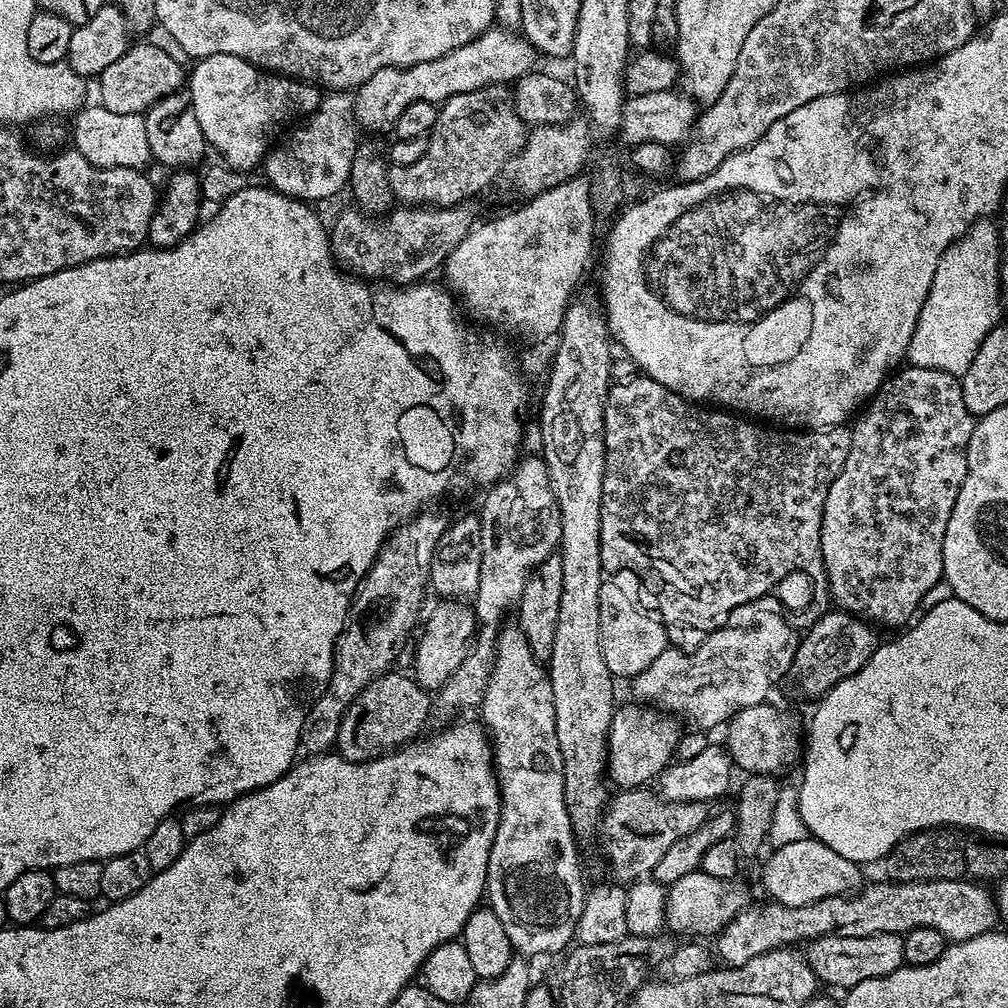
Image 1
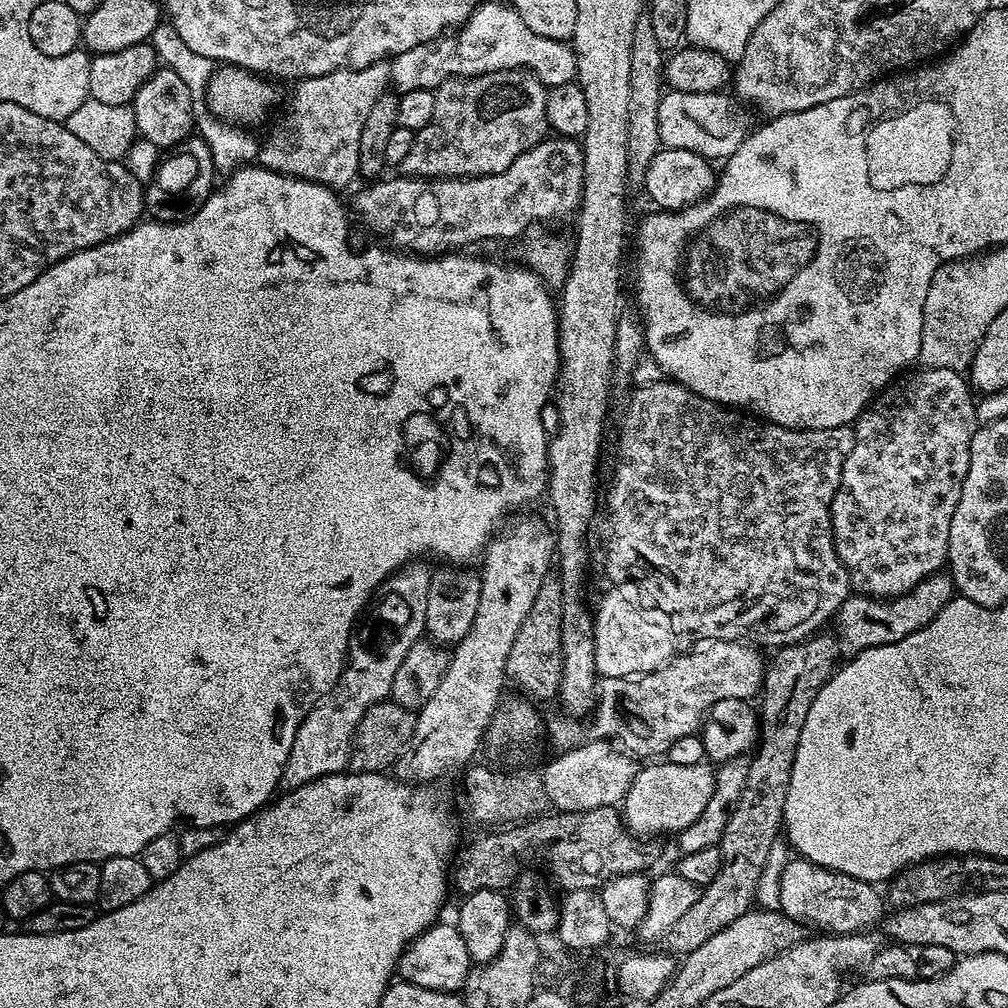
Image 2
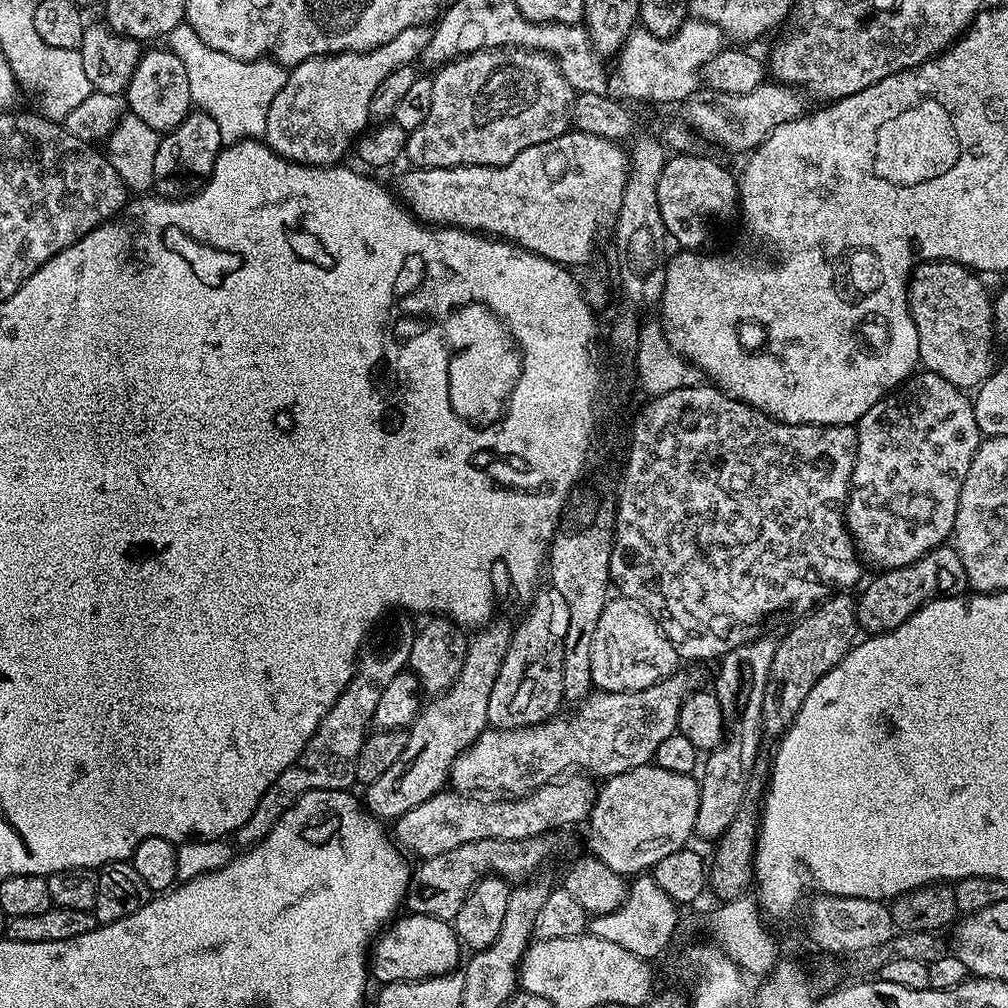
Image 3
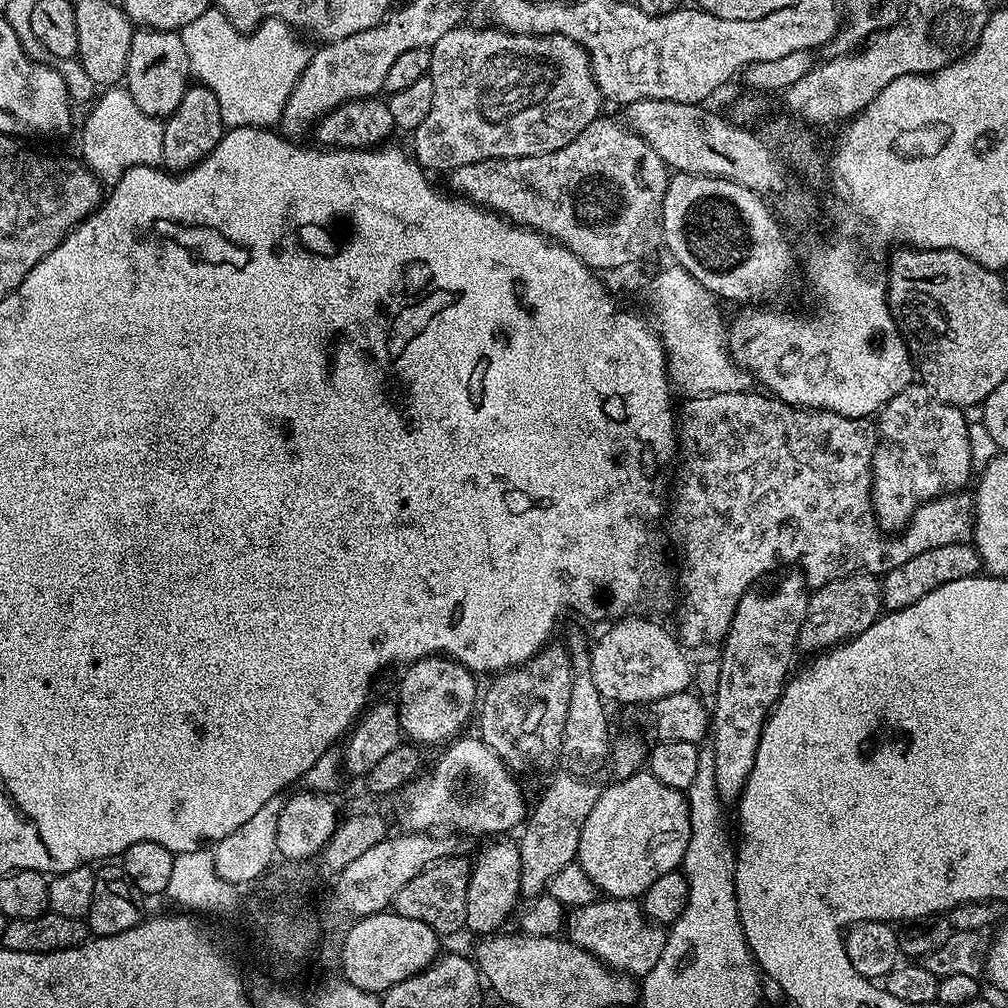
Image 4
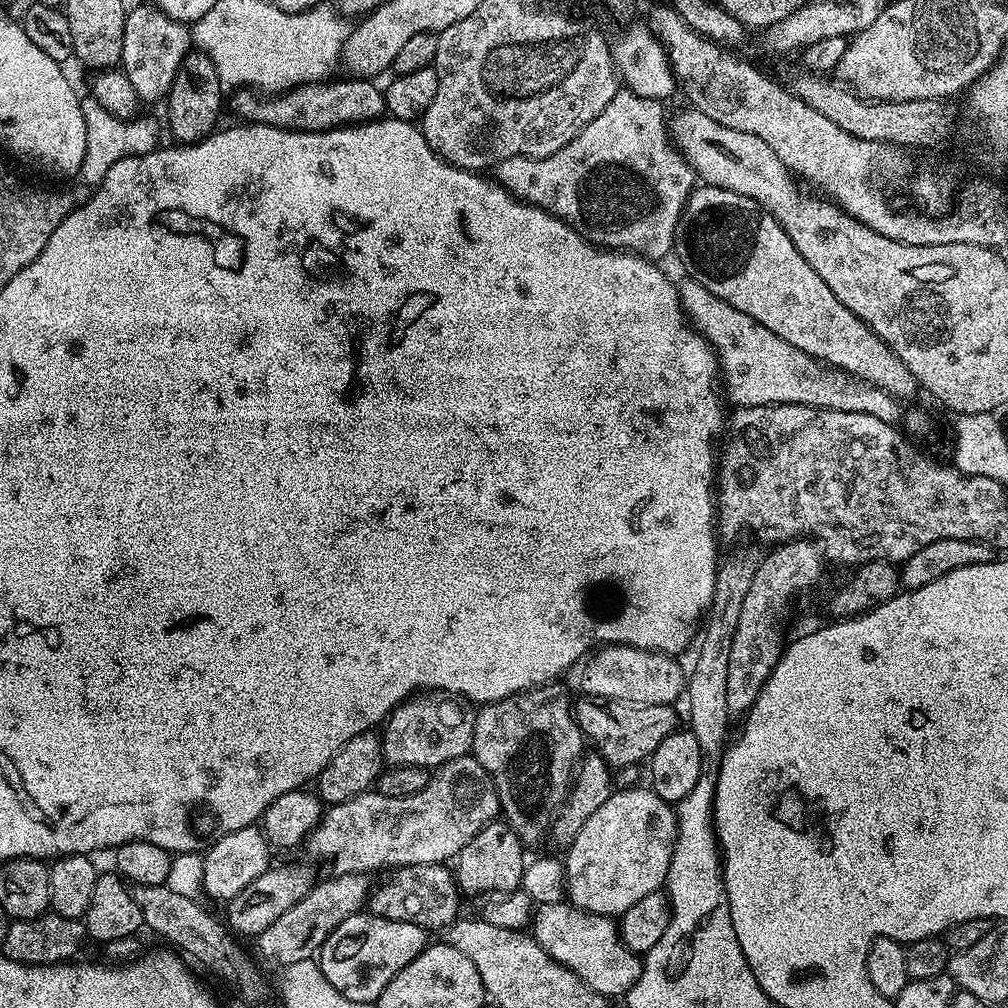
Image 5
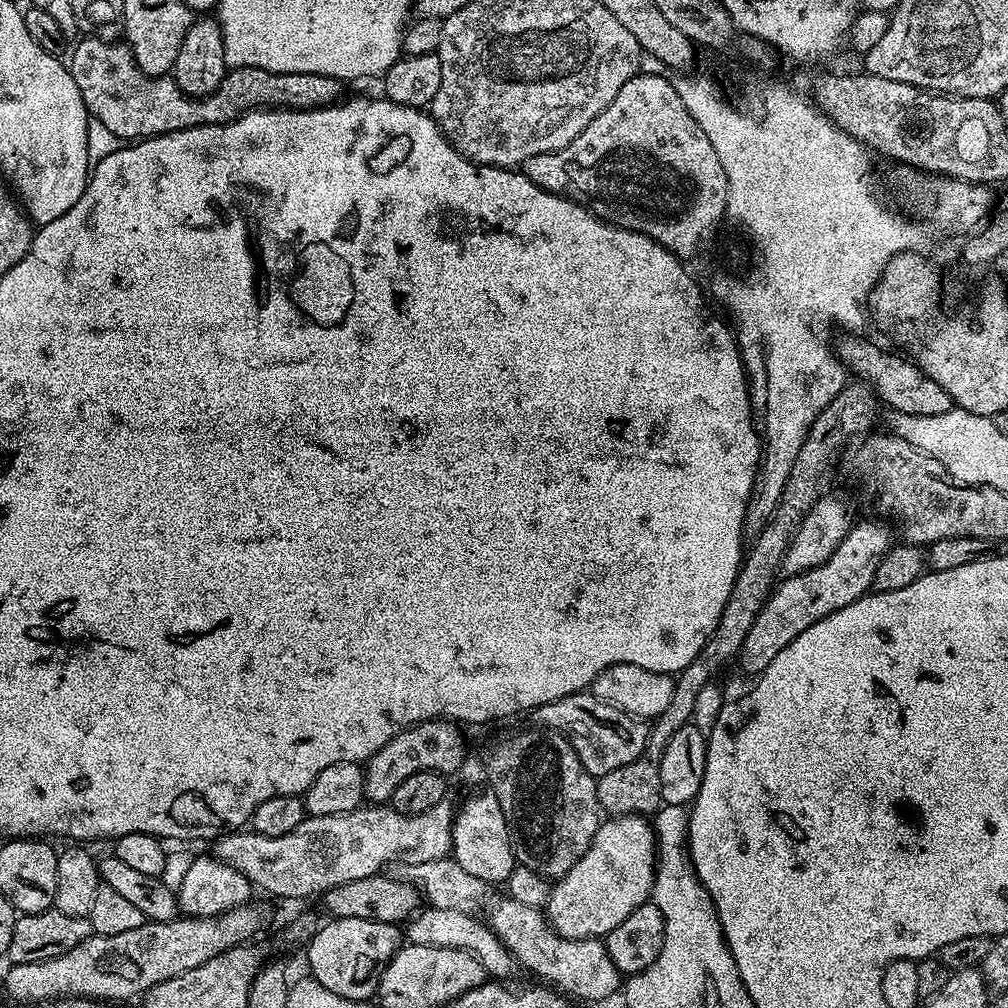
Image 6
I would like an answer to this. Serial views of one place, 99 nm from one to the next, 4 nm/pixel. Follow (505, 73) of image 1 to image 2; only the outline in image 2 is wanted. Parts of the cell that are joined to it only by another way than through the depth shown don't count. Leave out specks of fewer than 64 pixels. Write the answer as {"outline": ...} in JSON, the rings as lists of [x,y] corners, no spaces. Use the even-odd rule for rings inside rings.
{"outline":[[[482,2],[470,18],[451,34],[391,57],[391,87],[397,93],[435,90],[442,86],[442,82],[455,80],[457,76],[481,76],[514,68],[531,72],[549,89],[573,83],[576,78],[576,51],[571,43],[534,34],[534,30],[522,22],[515,8],[504,4]]]}

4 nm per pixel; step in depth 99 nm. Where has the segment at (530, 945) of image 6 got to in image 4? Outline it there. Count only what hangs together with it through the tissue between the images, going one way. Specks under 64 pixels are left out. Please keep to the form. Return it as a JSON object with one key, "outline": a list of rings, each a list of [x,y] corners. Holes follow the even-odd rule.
{"outline":[[[597,898],[594,903],[571,909],[566,916],[566,936],[582,950],[594,954],[609,968],[633,978],[654,970],[668,937],[661,925],[651,921],[636,900]]]}

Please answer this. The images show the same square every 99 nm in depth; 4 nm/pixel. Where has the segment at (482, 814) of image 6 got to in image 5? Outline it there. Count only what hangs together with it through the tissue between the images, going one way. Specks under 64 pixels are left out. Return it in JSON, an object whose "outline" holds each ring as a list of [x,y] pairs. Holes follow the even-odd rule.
{"outline":[[[497,818],[487,824],[454,858],[454,875],[461,893],[487,897],[489,894],[507,894],[520,888],[520,879],[526,863],[525,845],[521,844],[518,834],[503,819]]]}

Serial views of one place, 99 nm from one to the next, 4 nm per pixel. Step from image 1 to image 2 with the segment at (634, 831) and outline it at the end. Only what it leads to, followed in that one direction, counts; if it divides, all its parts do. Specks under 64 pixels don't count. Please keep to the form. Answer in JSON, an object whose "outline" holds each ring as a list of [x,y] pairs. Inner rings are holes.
{"outline":[[[615,807],[586,810],[585,812],[541,814],[527,822],[517,823],[515,826],[504,826],[499,830],[492,830],[489,836],[480,836],[473,844],[466,844],[459,849],[454,860],[454,888],[455,891],[456,888],[460,891],[461,897],[487,888],[507,889],[516,877],[521,875],[520,864],[528,864],[524,866],[545,864],[552,871],[551,879],[553,881],[556,879],[564,892],[573,892],[583,888],[599,889],[601,883],[612,876],[644,872],[647,864],[652,860],[652,848],[648,845],[651,843],[645,842],[641,837],[629,832],[623,815]]]}

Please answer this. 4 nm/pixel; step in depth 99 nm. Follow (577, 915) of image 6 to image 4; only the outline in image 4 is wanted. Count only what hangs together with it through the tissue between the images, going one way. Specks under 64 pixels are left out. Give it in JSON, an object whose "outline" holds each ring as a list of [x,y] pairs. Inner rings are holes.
{"outline":[[[641,770],[601,791],[594,810],[586,818],[586,826],[582,826],[576,860],[586,878],[605,897],[636,900],[662,874],[670,874],[683,865],[689,842],[687,795],[681,789],[658,782],[651,772]]]}

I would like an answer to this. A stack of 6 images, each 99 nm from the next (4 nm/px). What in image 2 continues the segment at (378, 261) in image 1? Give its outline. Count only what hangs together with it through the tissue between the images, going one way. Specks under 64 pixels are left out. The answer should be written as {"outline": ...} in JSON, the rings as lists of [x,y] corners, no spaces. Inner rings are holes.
{"outline":[[[545,138],[540,143],[534,145],[530,150],[526,150],[506,170],[495,172],[489,176],[446,176],[439,180],[425,180],[423,176],[402,176],[393,174],[389,180],[385,178],[377,179],[369,188],[360,188],[350,200],[350,208],[364,219],[364,224],[372,232],[377,232],[381,236],[381,241],[387,242],[393,249],[403,250],[408,254],[417,256],[442,256],[455,253],[457,250],[468,250],[471,244],[480,244],[483,240],[512,240],[523,237],[524,233],[533,226],[547,225],[547,220],[564,220],[573,215],[580,207],[580,195],[584,185],[584,150],[575,139],[572,138]]]}

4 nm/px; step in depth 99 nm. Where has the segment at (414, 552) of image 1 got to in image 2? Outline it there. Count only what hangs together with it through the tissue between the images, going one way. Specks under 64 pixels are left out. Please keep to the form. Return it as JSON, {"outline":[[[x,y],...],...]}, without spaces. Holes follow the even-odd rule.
{"outline":[[[409,562],[383,580],[367,605],[364,629],[362,624],[348,640],[348,655],[338,682],[309,710],[298,726],[298,734],[294,734],[294,746],[290,746],[290,758],[286,758],[284,767],[282,784],[285,789],[306,786],[306,782],[345,771],[350,762],[352,739],[358,730],[358,722],[362,722],[370,706],[391,697],[394,673],[398,671],[398,666],[402,666],[406,650],[410,650],[410,646],[417,644],[425,635],[426,598],[432,572],[416,566]]]}

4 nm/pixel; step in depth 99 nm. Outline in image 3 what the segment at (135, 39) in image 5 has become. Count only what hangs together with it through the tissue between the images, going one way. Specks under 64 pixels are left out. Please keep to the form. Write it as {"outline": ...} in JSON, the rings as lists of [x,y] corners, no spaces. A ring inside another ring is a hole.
{"outline":[[[152,46],[143,53],[138,62],[138,70],[134,70],[134,78],[130,78],[130,86],[126,93],[126,108],[131,115],[146,122],[159,134],[174,130],[182,118],[193,111],[194,105],[190,94],[190,81],[186,78],[186,66],[182,66],[178,54],[169,52],[167,47]]]}

